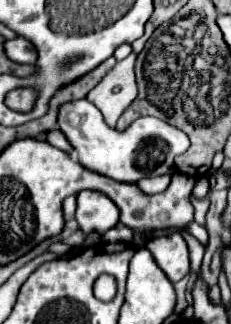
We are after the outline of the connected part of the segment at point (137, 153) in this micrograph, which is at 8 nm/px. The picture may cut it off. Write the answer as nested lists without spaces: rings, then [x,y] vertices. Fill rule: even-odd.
[[[88,100],[64,104],[58,114],[58,126],[68,142],[74,146],[76,158],[86,170],[128,184],[136,184],[140,178],[152,178],[172,172],[176,156],[184,154],[190,146],[190,140],[182,130],[152,116],[138,118],[124,132],[108,128],[104,124],[102,112]]]

